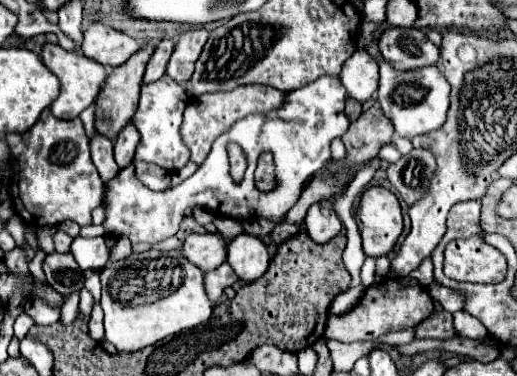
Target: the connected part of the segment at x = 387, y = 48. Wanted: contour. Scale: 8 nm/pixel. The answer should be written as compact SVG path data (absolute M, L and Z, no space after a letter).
M390 27L380 35L378 45L384 61L394 69L418 69L440 61L440 49L416 27Z

